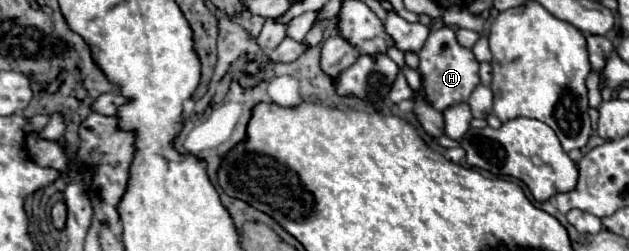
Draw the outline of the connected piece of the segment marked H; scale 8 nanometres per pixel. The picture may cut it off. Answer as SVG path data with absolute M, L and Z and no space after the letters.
M444 26L440 30L432 30L424 48L418 52L420 56L420 76L422 76L422 86L426 92L428 102L436 110L444 110L456 102L466 102L472 94L472 90L478 86L478 62L472 54L472 50L460 46L456 42L454 30Z

